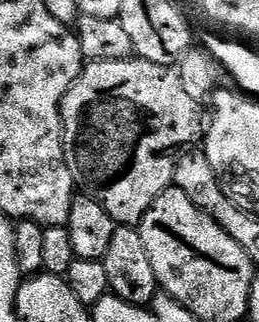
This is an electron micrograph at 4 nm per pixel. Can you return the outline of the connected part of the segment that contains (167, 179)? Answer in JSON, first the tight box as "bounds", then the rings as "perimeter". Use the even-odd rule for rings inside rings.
{"bounds":[62,56,205,227],"perimeter":[[[132,56],[130,58],[122,58],[121,60],[105,60],[104,62],[88,61],[84,65],[83,70],[77,76],[77,80],[69,88],[69,92],[65,92],[63,97],[63,157],[62,161],[67,162],[67,166],[71,169],[71,178],[80,186],[82,193],[86,197],[97,200],[97,204],[101,204],[101,208],[105,208],[105,212],[109,212],[111,219],[119,226],[138,227],[145,215],[149,212],[149,208],[157,200],[157,196],[161,196],[161,192],[168,190],[175,181],[175,162],[179,155],[184,153],[192,145],[191,142],[195,137],[202,135],[205,130],[205,118],[199,115],[200,99],[189,93],[185,88],[185,84],[181,84],[181,76],[178,69],[170,66],[162,66],[161,64],[153,64],[146,62],[143,58]]]}

